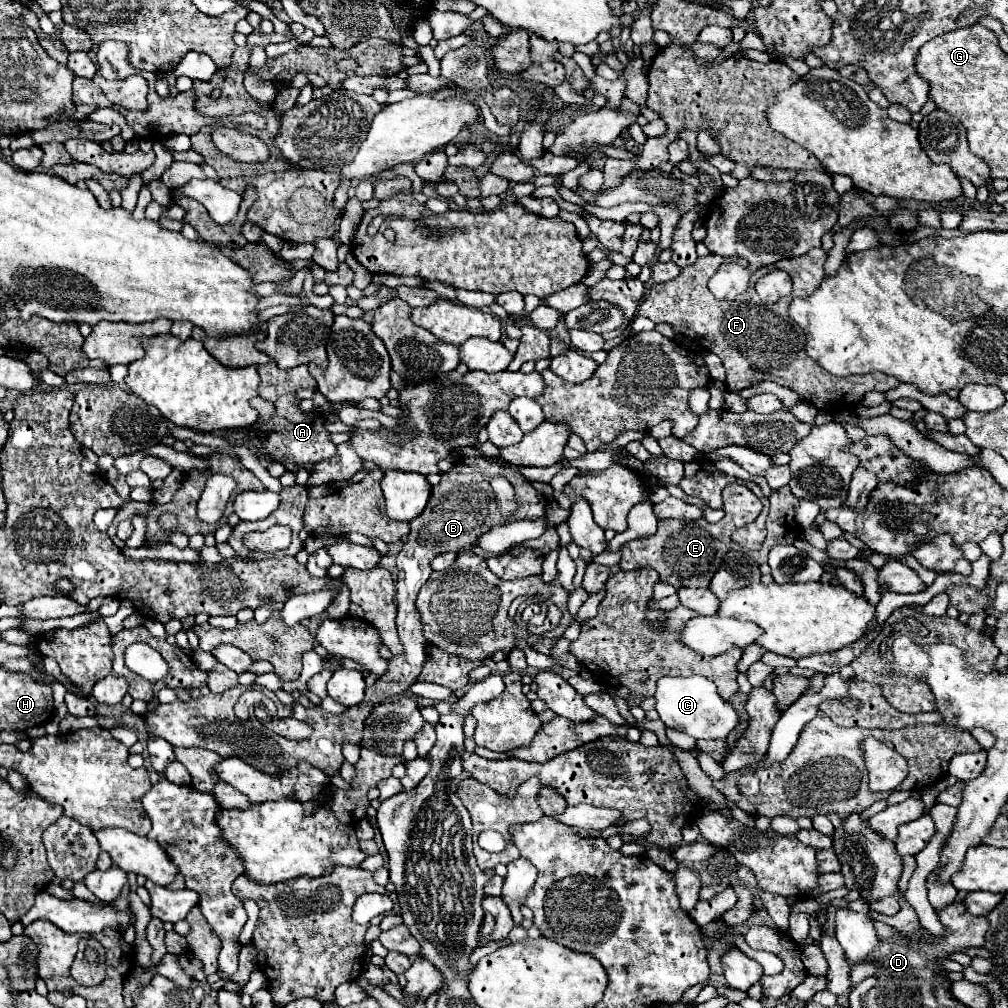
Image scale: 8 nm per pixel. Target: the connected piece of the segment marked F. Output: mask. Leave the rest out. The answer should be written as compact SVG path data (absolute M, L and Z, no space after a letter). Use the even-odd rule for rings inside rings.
M813 248L805 256L786 258L759 268L751 276L749 288L745 294L737 296L737 300L721 302L709 296L707 280L717 272L717 268L727 262L723 256L709 254L705 258L697 258L695 264L681 270L681 276L677 280L671 280L669 284L649 284L649 290L645 294L645 300L639 306L639 314L657 322L667 322L677 334L699 342L709 352L717 354L727 370L727 388L737 392L747 388L751 382L761 380L773 380L785 388L791 388L797 392L805 402L813 404L819 410L825 410L831 414L851 410L859 404L865 392L877 390L885 392L895 386L899 386L899 380L893 380L891 376L885 376L881 372L863 374L863 376L833 376L825 372L813 358L805 352L805 334L801 328L789 318L789 302L793 298L805 298L815 292L815 288L823 280L823 264L825 264L827 252L823 248ZM781 269L788 272L793 280L793 292L787 298L777 300L771 306L763 306L761 300L755 294L755 280L761 278L765 272Z

